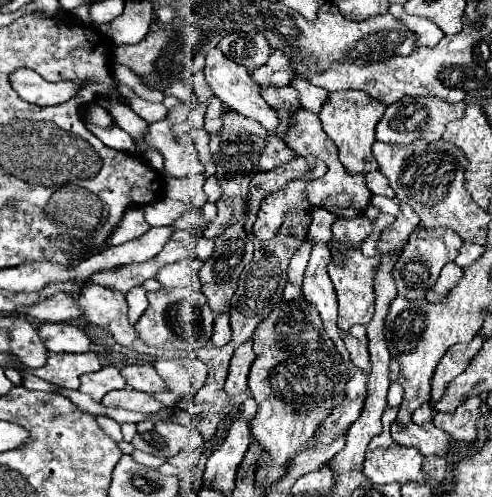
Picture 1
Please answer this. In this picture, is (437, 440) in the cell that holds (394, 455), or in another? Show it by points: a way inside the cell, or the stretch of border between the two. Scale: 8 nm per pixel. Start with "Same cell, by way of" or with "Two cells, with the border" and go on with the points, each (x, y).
Two cells, with the border (394, 442), (397, 445), (403, 447), (415, 447), (415, 449), (419, 450), (419, 453), (421, 453), (421, 455), (423, 455), (424, 458)

